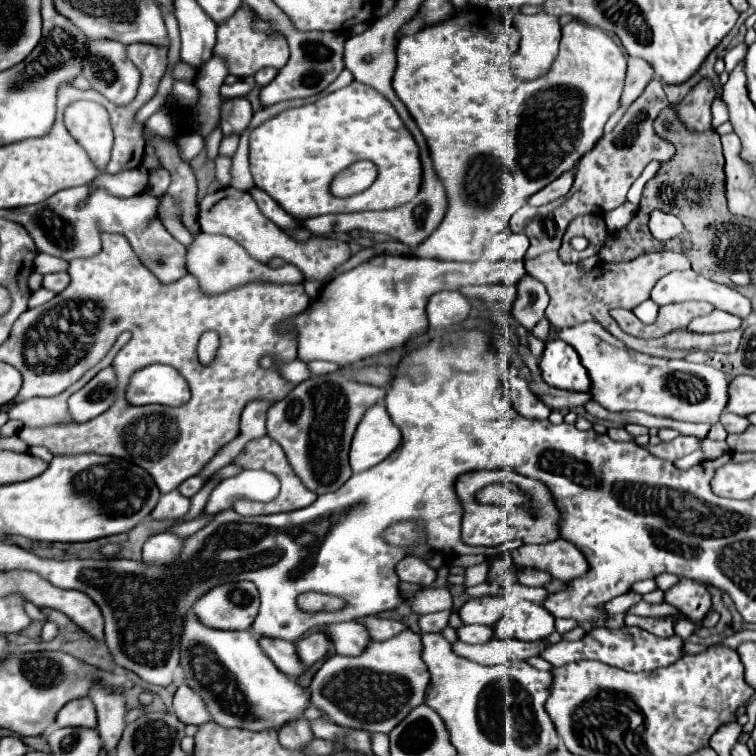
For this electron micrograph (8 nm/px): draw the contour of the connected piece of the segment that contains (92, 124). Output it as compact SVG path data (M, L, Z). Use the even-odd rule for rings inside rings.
M74 102L66 108L64 124L70 136L88 152L96 168L106 168L112 150L108 112L96 102Z

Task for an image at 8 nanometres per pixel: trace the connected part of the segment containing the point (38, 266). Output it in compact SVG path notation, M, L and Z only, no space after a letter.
M38 254L36 262L34 262L34 270L40 274L50 274L50 272L66 272L68 270L68 262L60 260L56 256L50 254Z

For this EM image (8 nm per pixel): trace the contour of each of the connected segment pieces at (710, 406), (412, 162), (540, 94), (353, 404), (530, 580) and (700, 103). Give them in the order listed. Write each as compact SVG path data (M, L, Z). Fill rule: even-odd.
M584 322L572 328L564 328L558 334L560 340L574 346L582 366L592 380L592 400L610 412L642 410L656 416L668 416L684 422L718 422L720 412L728 402L728 378L724 372L686 360L652 358L630 350L598 322Z
M352 82L350 86L332 92L312 104L286 110L276 118L260 124L250 134L250 172L254 176L254 184L268 192L288 214L296 220L308 220L320 214L332 212L362 212L362 210L390 210L406 204L408 198L416 196L420 184L420 160L418 146L406 126L400 122L394 106L376 90L362 82ZM360 160L370 160L378 168L376 182L354 196L338 198L330 192L332 180L352 164Z
M470 8L458 10L454 16L426 26L422 32L404 36L398 42L398 66L392 78L392 88L420 126L430 148L434 170L448 196L448 210L442 224L415 247L414 252L423 258L474 262L482 256L488 238L504 230L512 214L520 210L532 194L540 192L562 172L572 170L574 164L602 138L606 120L618 110L626 58L606 32L592 28L582 20L572 20L562 26L560 54L550 72L526 82L504 72L508 30L516 28L484 28L478 20L478 12Z
M338 372L312 376L300 382L284 400L270 406L268 436L282 446L290 466L308 490L316 494L334 492L352 476L348 452L358 422L372 404L384 402L384 398L384 388L348 380Z
M518 570L516 572L516 580L524 586L544 586L552 576L548 572L540 572L540 570Z
M702 80L678 106L674 106L674 110L688 130L706 132L706 130L712 130L710 106L712 106L714 98L716 98L716 90L714 90L712 82Z

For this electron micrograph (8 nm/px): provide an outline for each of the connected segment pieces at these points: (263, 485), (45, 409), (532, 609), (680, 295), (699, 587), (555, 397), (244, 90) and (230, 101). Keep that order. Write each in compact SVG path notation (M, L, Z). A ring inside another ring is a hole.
M244 470L228 480L222 480L212 494L208 496L204 514L212 516L220 510L226 510L232 506L236 498L248 498L258 502L270 502L276 498L280 490L280 482L274 474L268 474L264 470Z
M72 388L64 390L62 394L54 398L30 398L20 404L14 404L8 412L10 420L20 420L24 426L44 426L44 424L56 424L56 422L68 422L72 420L66 408L66 400L70 398Z
M522 600L518 606L506 614L494 628L496 628L496 638L516 638L516 640L544 640L548 638L556 626L556 618L540 608L540 604Z
M694 270L670 272L660 280L660 288L652 290L652 300L662 306L670 302L686 302L686 300L704 300L710 302L716 310L724 310L728 314L746 318L752 308L750 300L744 298L730 286L712 282Z
M680 578L678 584L674 584L670 590L664 592L664 602L672 604L678 608L684 616L692 620L702 620L712 606L710 592L702 582L690 580L690 578Z
M530 382L530 390L552 410L562 410L562 408L578 408L582 402L590 400L588 392L570 392L570 390L560 390L554 388L546 382Z
M242 78L242 80L238 80L238 82L232 84L232 86L226 86L226 84L224 84L224 86L220 88L220 94L222 94L222 96L246 96L248 92L252 92L254 84L256 84L254 78Z
M222 98L220 116L220 128L224 136L242 134L252 120L252 106L246 98Z

